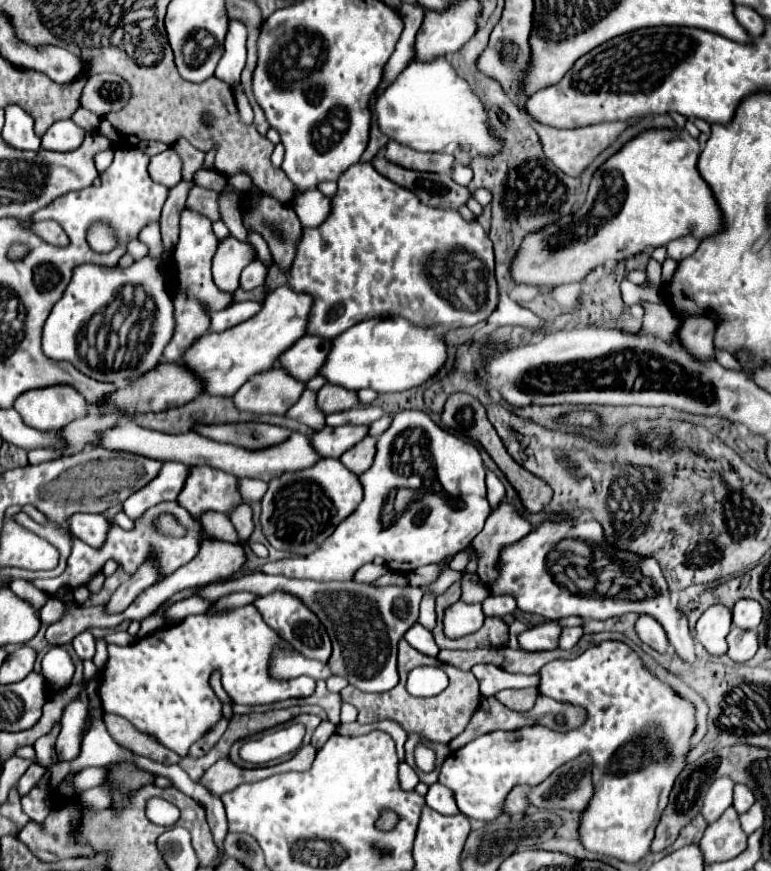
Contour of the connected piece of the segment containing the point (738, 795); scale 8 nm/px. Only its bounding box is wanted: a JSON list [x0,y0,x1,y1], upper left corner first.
[733,785,755,813]

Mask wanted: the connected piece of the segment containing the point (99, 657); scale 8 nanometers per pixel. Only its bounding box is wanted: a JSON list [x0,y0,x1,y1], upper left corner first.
[93,639,107,670]

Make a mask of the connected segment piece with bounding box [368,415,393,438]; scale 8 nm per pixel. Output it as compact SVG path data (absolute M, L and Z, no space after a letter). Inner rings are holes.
M388 415L375 421L370 425L368 435L378 438L383 432L385 432L388 429L392 420L393 416Z

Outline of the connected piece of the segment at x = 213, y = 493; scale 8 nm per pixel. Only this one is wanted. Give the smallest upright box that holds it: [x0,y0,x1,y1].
[177,467,241,519]

